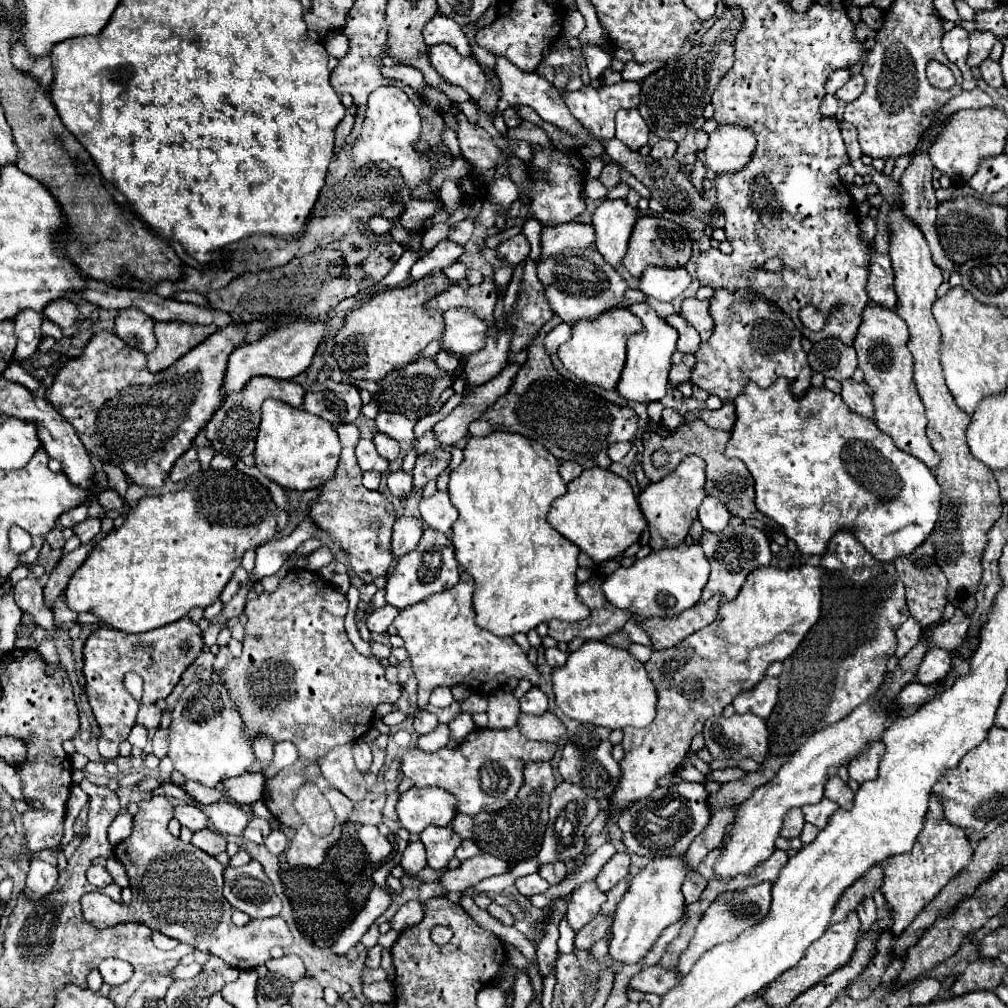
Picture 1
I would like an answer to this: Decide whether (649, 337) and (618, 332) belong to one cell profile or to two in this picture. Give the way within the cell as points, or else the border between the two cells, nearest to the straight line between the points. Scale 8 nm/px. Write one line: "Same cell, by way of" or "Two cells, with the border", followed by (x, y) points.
Two cells, with the border (616, 390), (621, 373), (625, 368), (627, 339), (634, 332), (642, 330), (641, 320), (630, 308)

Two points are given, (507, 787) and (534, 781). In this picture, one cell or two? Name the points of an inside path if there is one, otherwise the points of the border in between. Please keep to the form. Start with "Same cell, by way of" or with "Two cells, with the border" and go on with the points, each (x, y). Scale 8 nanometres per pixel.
Two cells, with the border (523, 783), (524, 768), (528, 764), (534, 762), (549, 762)

